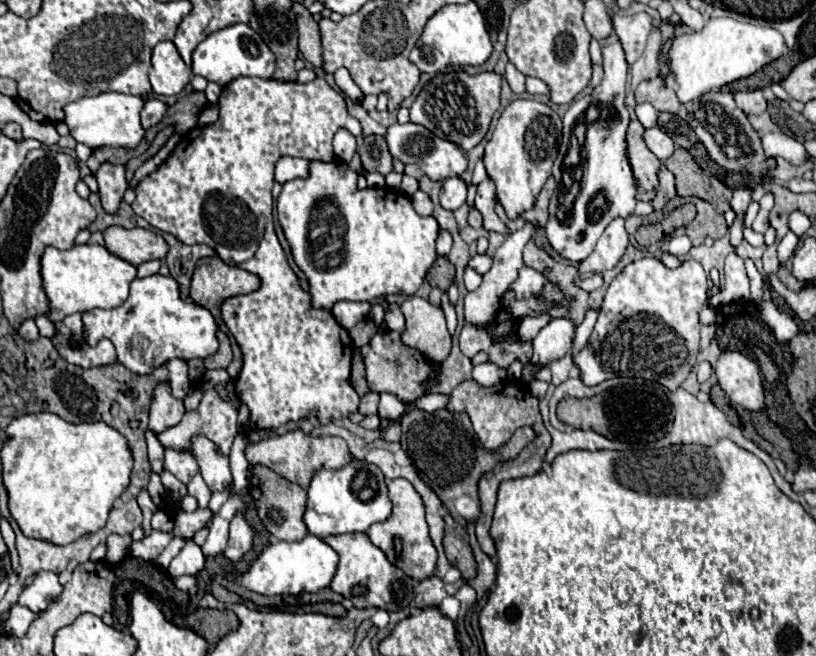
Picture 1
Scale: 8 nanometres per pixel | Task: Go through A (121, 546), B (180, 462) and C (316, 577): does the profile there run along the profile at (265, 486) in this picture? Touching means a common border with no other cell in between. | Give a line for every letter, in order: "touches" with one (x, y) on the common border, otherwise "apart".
A: apart
B: apart
C: touches (289, 541)

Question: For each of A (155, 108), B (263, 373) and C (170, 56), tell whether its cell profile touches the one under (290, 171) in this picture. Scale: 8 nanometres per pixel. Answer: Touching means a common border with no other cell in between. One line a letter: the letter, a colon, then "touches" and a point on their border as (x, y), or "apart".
A: apart
B: touches (289, 155)
C: apart

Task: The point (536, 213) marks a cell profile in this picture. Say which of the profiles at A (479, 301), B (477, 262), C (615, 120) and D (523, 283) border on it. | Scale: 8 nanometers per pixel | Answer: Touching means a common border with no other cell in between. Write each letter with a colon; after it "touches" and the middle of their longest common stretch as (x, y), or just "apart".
A: touches (532, 221)
B: apart
C: touches (550, 199)
D: apart

